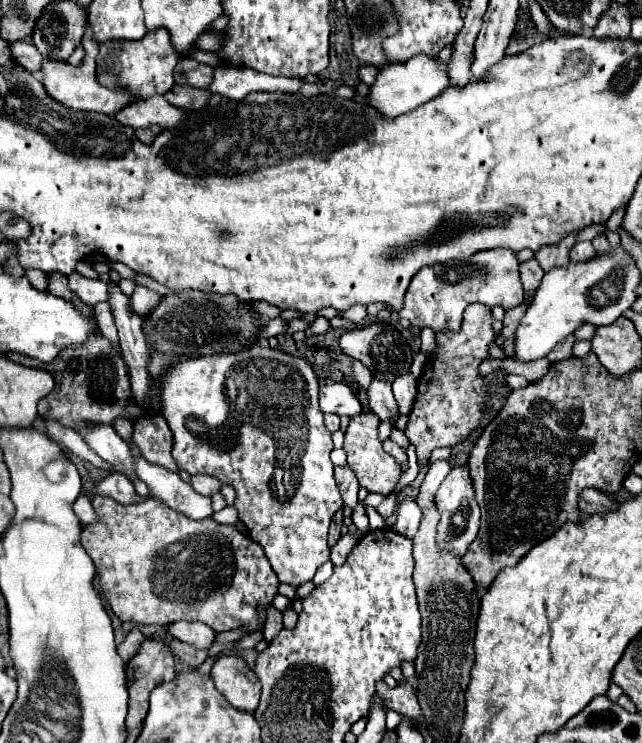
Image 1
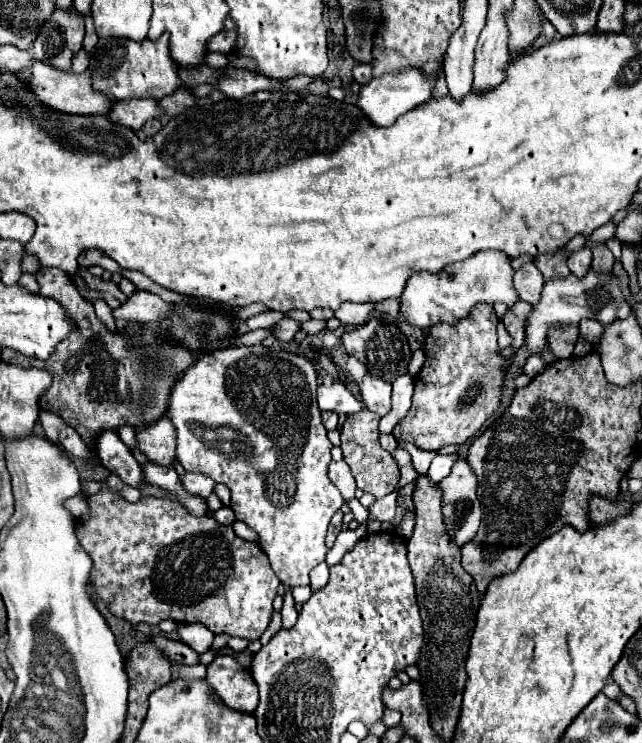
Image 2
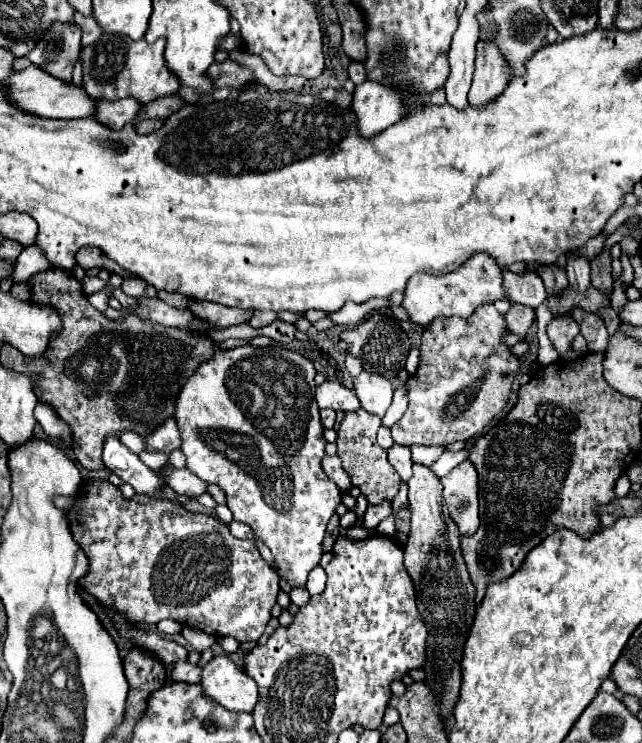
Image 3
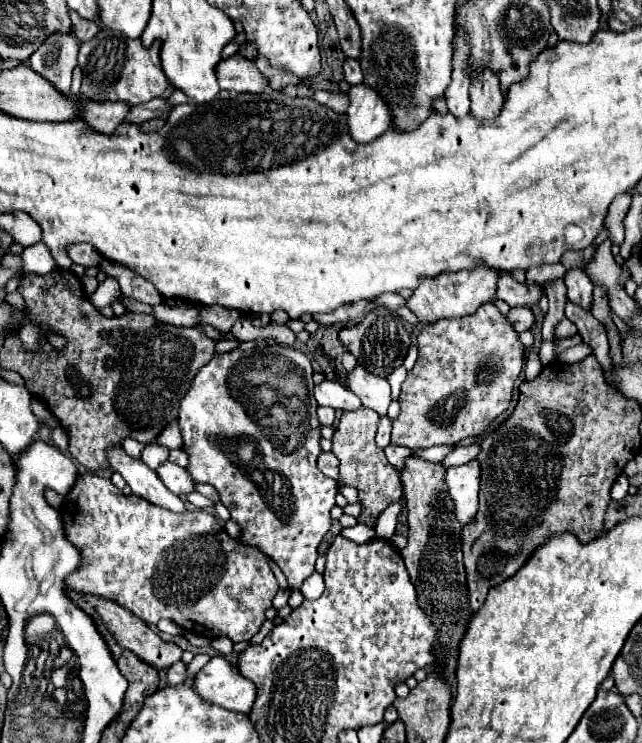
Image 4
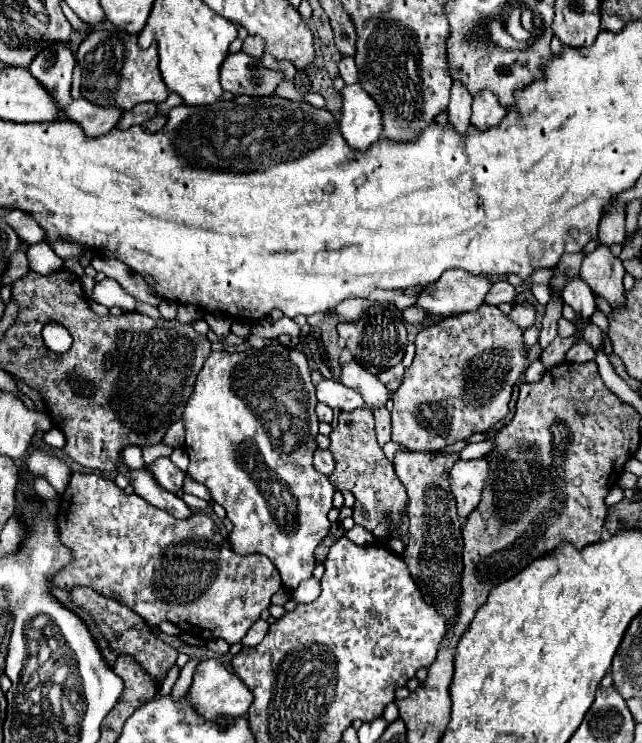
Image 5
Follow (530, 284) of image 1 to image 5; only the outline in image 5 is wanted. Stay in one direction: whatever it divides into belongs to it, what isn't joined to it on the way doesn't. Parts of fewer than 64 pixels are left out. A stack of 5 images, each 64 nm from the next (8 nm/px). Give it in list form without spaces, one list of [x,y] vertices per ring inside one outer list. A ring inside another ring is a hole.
[[[500,280],[500,282],[492,284],[492,288],[488,290],[484,302],[486,302],[486,304],[492,304],[492,306],[498,306],[498,304],[502,304],[502,302],[512,304],[514,298],[516,298],[514,286],[510,286],[506,280]]]

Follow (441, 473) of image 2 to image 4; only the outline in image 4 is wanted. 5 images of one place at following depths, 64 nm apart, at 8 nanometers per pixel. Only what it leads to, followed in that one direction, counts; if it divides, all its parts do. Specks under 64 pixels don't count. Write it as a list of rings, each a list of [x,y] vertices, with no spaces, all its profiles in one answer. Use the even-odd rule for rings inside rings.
[[[470,444],[470,446],[458,446],[456,450],[452,450],[444,460],[442,464],[448,468],[448,466],[458,466],[460,462],[466,464],[470,460],[474,460],[476,456],[480,454],[480,444]]]

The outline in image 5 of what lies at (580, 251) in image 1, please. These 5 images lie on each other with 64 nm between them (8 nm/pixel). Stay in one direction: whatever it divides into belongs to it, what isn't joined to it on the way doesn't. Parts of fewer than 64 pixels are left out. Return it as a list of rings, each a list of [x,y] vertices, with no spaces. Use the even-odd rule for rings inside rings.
[[[574,278],[574,280],[570,280],[570,282],[564,286],[564,290],[562,290],[562,300],[564,300],[564,302],[576,312],[576,316],[578,316],[576,332],[574,332],[574,338],[576,338],[576,342],[578,342],[578,340],[582,340],[584,326],[590,324],[590,316],[592,316],[594,310],[596,310],[592,290],[588,288],[588,284],[584,284],[584,280]]]

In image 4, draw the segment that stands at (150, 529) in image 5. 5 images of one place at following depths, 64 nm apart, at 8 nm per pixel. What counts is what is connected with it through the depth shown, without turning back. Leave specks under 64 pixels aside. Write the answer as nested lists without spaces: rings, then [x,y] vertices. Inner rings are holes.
[[[82,474],[66,494],[64,508],[60,506],[60,516],[64,520],[66,538],[80,550],[82,556],[78,570],[68,574],[64,584],[82,594],[90,592],[104,596],[106,600],[114,600],[150,626],[168,618],[180,628],[210,640],[228,636],[232,642],[244,642],[260,630],[266,620],[264,612],[272,606],[272,598],[280,590],[268,564],[268,556],[252,546],[240,544],[236,538],[230,538],[222,524],[206,510],[174,514],[136,494],[124,496],[124,492],[108,478]]]

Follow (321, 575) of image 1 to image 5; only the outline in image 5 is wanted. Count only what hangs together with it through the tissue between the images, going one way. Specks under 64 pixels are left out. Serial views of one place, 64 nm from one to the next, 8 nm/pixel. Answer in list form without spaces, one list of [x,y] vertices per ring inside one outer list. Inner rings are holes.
[[[308,578],[304,582],[300,582],[300,586],[296,590],[290,592],[290,598],[298,604],[308,604],[308,602],[314,602],[320,594],[320,582],[314,580],[314,578]]]

